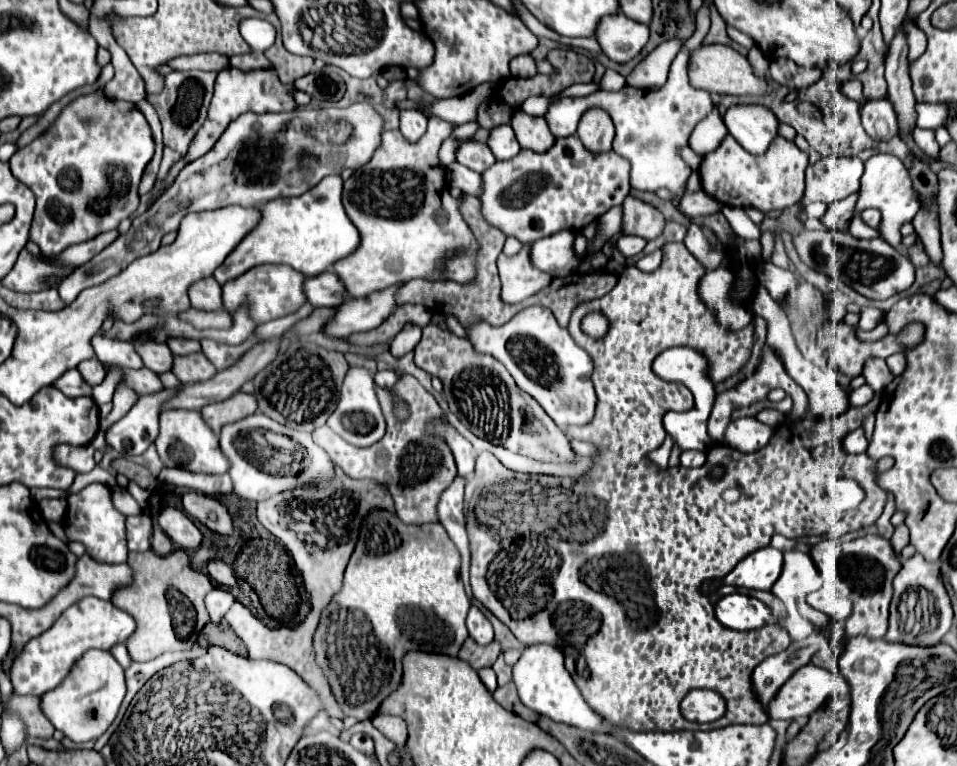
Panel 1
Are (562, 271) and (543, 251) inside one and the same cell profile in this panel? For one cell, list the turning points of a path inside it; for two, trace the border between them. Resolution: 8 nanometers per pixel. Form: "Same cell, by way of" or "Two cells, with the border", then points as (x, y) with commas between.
Same cell, by way of (549, 264)

